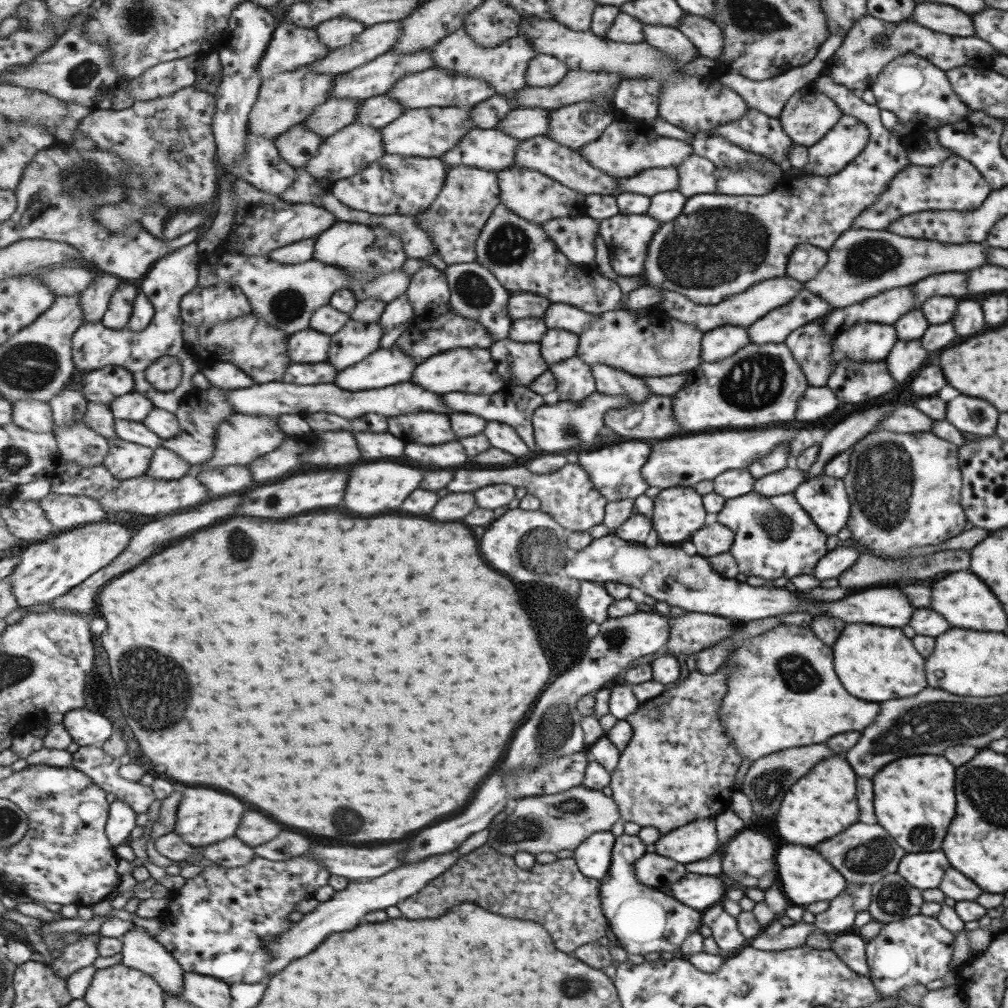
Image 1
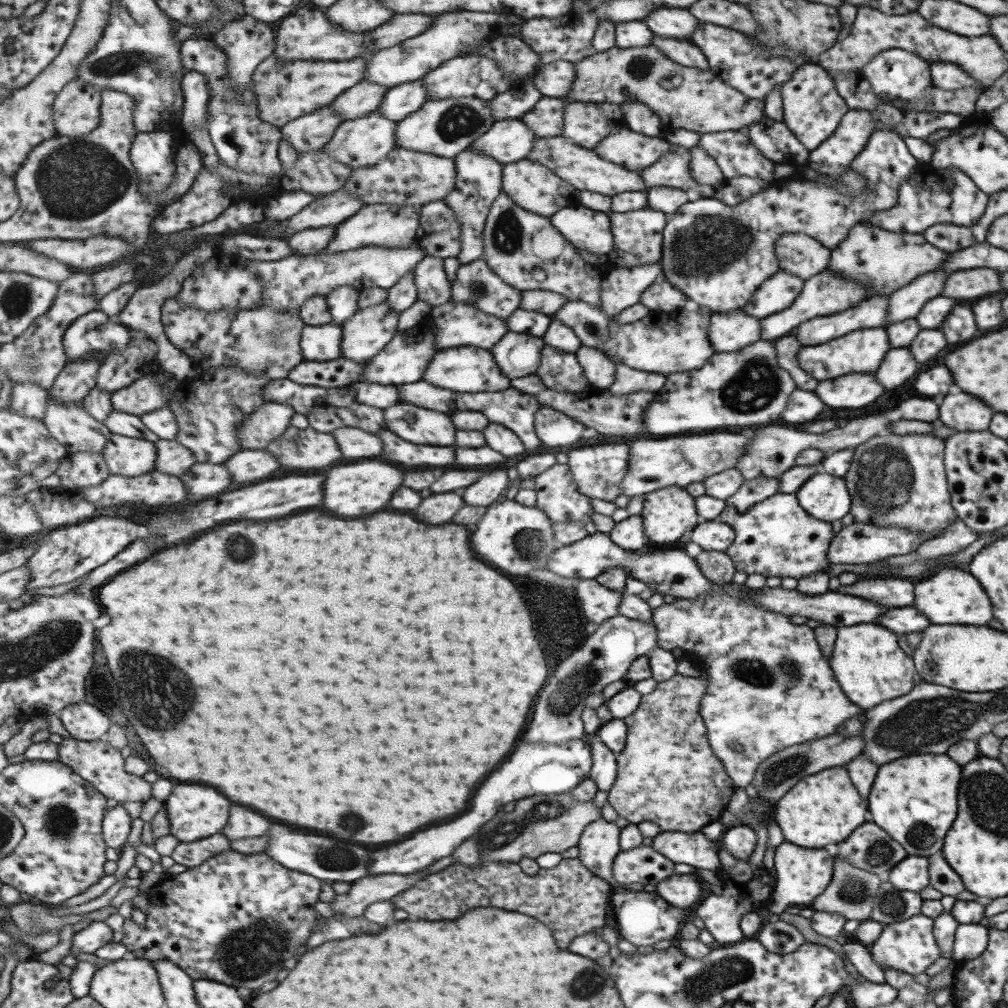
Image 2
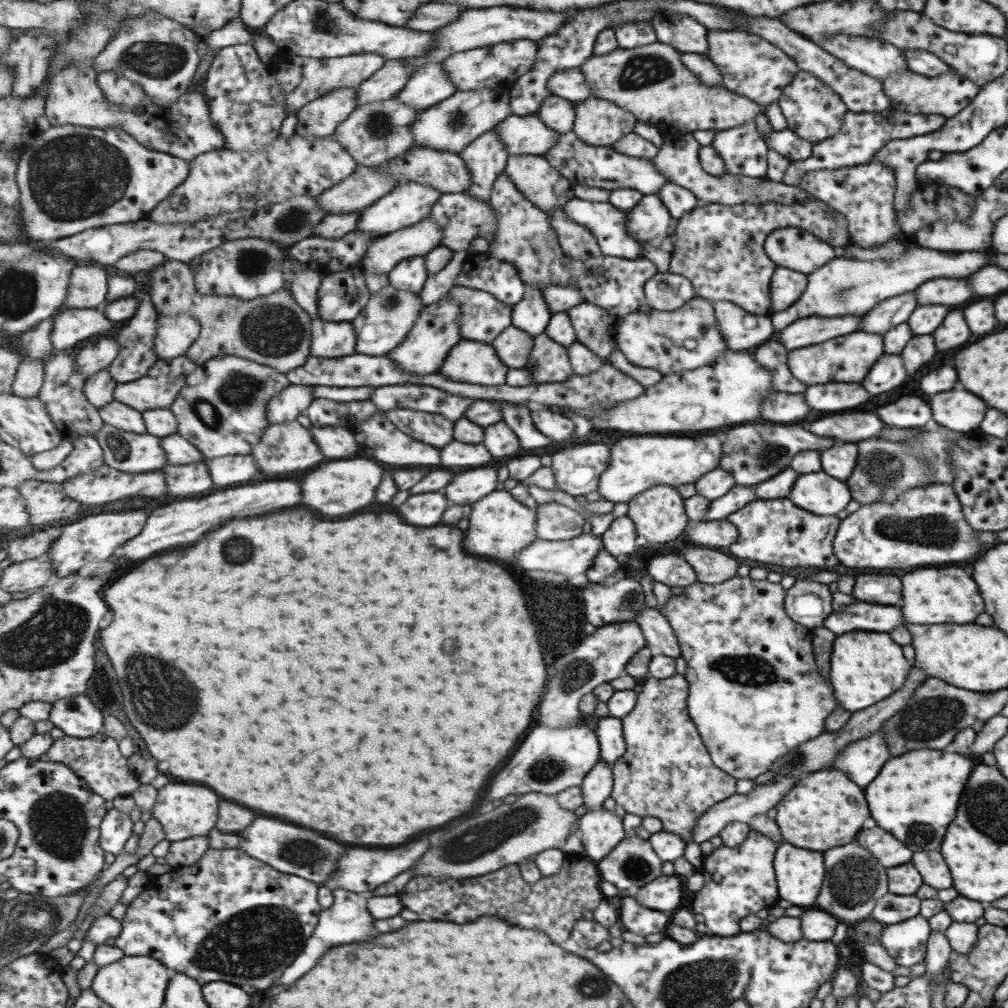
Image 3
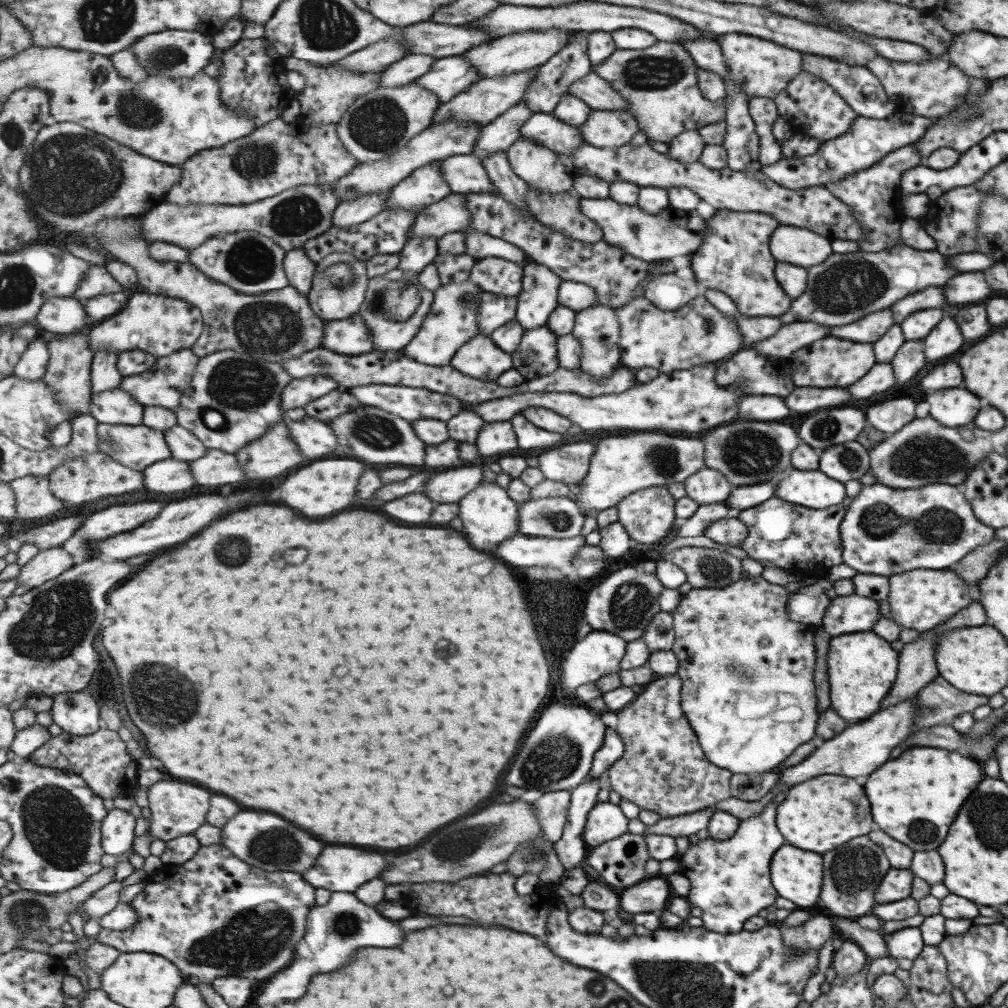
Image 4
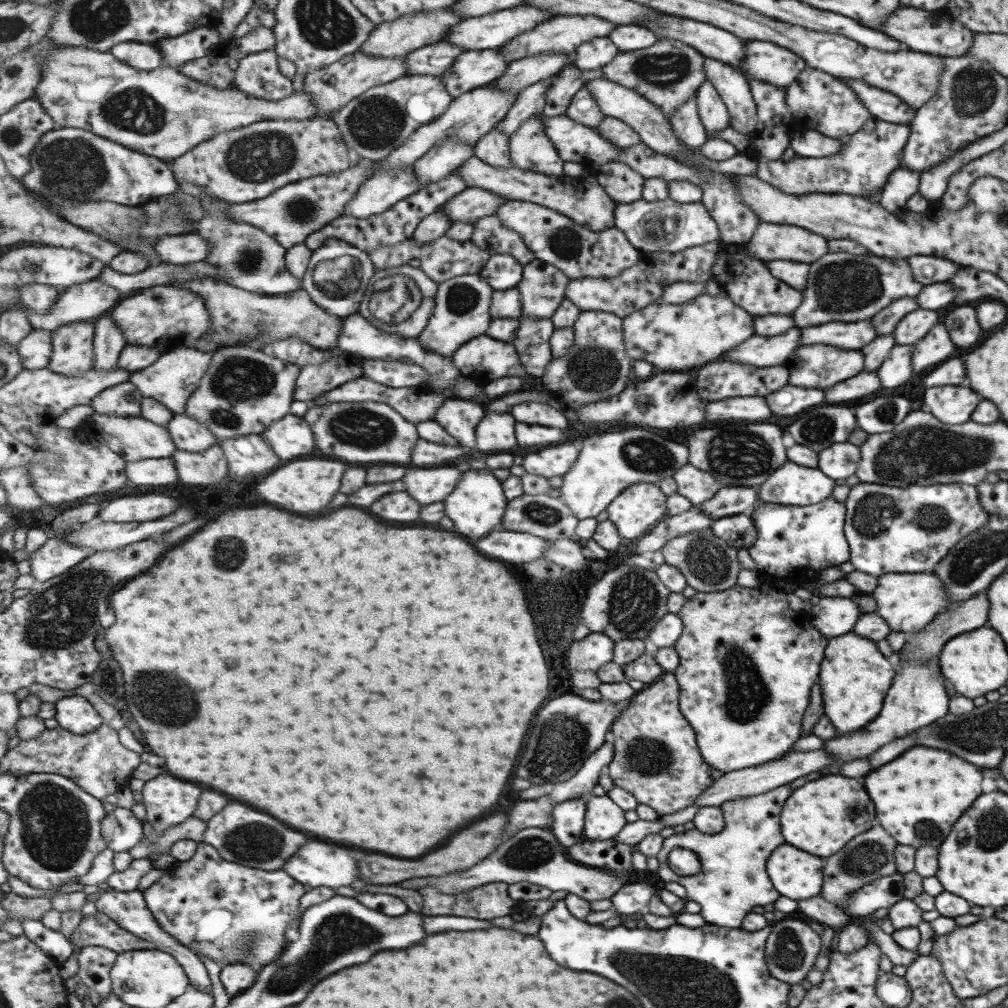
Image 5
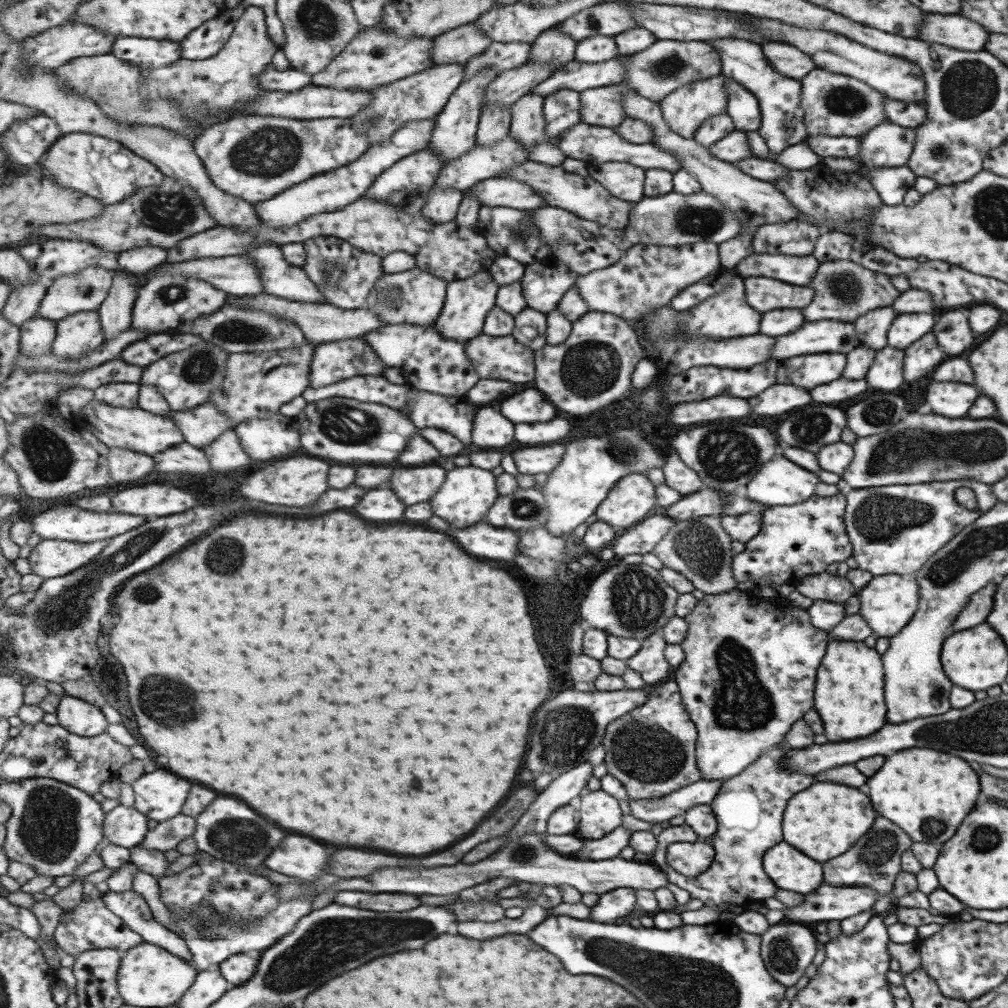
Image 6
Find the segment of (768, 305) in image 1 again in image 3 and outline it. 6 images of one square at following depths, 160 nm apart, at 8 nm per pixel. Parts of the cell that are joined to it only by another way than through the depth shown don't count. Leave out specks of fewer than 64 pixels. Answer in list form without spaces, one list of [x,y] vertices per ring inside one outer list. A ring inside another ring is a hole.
[[[775,267],[769,283],[769,302],[771,313],[773,310],[779,312],[785,310],[789,304],[793,304],[799,294],[805,288],[806,274],[789,270],[782,267]]]

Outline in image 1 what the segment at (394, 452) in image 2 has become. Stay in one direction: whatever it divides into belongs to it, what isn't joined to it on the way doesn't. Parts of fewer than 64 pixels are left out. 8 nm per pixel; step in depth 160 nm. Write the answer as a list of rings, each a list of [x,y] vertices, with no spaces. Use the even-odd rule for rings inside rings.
[[[447,442],[441,446],[425,446],[425,444],[409,444],[407,458],[425,466],[435,468],[451,468],[461,466],[469,460],[465,448],[459,442]]]

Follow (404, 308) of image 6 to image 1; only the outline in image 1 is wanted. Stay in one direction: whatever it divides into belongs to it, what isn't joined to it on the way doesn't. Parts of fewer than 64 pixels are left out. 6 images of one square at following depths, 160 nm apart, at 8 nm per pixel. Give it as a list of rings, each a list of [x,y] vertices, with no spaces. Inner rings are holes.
[[[348,320],[337,334],[332,335],[329,363],[337,370],[345,370],[369,354],[381,348],[381,338],[385,330],[380,323]]]

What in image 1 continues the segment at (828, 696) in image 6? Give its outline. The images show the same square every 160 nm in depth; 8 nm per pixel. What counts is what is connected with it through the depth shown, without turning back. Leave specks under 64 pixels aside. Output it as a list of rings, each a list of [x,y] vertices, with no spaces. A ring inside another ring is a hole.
[[[847,624],[830,649],[833,650],[833,670],[839,682],[855,698],[883,702],[889,698],[913,696],[925,688],[923,658],[915,652],[911,640],[897,628]]]

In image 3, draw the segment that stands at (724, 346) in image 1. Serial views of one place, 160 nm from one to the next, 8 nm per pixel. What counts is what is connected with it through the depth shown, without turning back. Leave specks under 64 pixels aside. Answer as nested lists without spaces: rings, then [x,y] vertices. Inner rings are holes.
[[[712,301],[717,325],[727,348],[732,351],[756,348],[775,335],[769,314],[754,315],[732,302]]]

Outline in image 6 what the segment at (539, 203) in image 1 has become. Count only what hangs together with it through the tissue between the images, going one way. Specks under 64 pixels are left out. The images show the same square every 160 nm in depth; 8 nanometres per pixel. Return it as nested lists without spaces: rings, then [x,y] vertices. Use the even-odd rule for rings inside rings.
[[[536,92],[524,94],[512,107],[512,131],[510,136],[520,142],[524,148],[530,152],[530,160],[545,163],[549,166],[561,166],[565,162],[567,155],[560,149],[559,145],[554,145],[549,134],[545,132],[544,115],[545,97]]]

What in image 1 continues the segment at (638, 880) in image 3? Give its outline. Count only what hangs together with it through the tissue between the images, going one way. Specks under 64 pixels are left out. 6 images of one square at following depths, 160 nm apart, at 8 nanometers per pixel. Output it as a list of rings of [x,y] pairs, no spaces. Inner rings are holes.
[[[645,854],[636,862],[636,873],[639,880],[650,887],[672,885],[679,882],[688,870],[685,864],[661,856],[660,854]]]

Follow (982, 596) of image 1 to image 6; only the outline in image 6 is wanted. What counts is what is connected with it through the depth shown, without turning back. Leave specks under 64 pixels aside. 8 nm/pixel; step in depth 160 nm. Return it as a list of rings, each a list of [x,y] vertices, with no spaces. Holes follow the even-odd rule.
[[[898,574],[872,575],[869,582],[857,590],[859,598],[859,616],[867,621],[876,637],[889,638],[897,634],[917,611],[919,603],[918,586],[913,576]]]

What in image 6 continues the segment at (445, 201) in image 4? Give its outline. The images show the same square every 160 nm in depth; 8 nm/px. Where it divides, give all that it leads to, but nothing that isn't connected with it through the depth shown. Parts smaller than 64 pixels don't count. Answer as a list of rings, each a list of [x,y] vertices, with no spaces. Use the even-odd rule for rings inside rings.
[[[501,176],[481,181],[472,187],[472,196],[476,196],[482,206],[503,206],[530,211],[549,205],[532,186]]]

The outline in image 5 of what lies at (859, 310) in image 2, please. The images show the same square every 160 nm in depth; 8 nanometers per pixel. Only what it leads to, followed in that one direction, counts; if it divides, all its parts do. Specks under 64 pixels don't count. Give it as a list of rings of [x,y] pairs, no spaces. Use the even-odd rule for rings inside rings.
[[[791,328],[785,334],[771,336],[771,338],[753,334],[735,349],[729,349],[718,360],[751,364],[757,368],[777,366],[799,346],[799,338],[801,338],[799,328]]]

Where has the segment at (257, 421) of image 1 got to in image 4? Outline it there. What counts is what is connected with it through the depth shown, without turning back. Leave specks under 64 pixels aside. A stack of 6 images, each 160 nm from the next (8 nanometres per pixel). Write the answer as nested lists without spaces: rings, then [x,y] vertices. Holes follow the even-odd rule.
[[[311,376],[305,380],[293,380],[289,383],[289,388],[284,390],[282,405],[285,411],[306,407],[315,398],[321,398],[323,394],[329,394],[331,390],[337,388],[339,384],[329,376]]]

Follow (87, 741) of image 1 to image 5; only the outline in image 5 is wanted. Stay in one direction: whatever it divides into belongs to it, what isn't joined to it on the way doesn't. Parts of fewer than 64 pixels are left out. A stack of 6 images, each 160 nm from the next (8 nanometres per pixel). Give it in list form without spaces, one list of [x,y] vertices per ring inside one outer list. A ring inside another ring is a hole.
[[[78,695],[63,696],[57,700],[53,718],[59,721],[61,727],[81,735],[95,732],[105,724],[100,711],[92,702]]]

